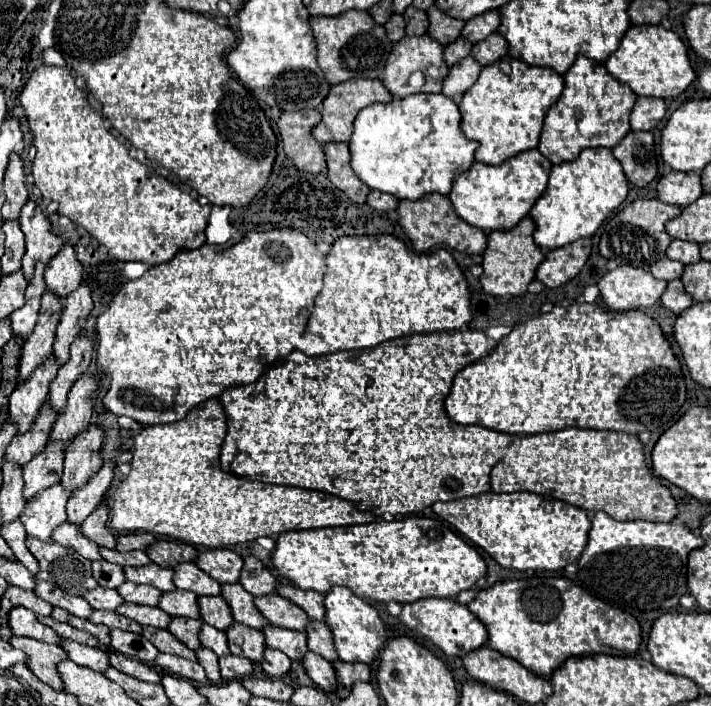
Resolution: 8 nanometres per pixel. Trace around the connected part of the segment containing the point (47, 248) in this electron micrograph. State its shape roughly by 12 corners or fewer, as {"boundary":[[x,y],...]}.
{"boundary":[[28,200],[20,212],[26,238],[22,272],[62,248],[42,208]]}

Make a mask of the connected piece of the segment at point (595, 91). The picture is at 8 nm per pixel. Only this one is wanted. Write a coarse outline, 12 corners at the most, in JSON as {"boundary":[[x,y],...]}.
{"boundary":[[586,56],[564,74],[538,150],[614,148],[638,98]]}

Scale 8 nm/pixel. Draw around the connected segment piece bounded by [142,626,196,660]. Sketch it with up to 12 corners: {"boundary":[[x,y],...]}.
{"boundary":[[142,628],[160,652],[196,660],[196,654],[164,628]]}

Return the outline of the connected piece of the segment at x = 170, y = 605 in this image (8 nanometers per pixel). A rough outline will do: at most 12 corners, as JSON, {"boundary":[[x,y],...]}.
{"boundary":[[162,592],[158,608],[170,616],[200,618],[196,594]]}

